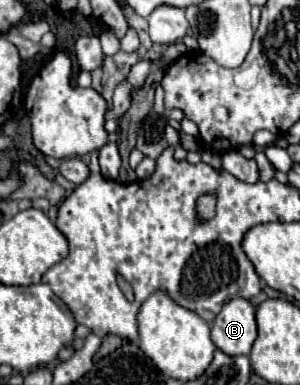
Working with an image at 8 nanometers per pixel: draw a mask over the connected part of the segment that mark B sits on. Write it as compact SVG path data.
M233 298L211 324L211 340L229 356L249 354L257 338L255 306L245 298Z

